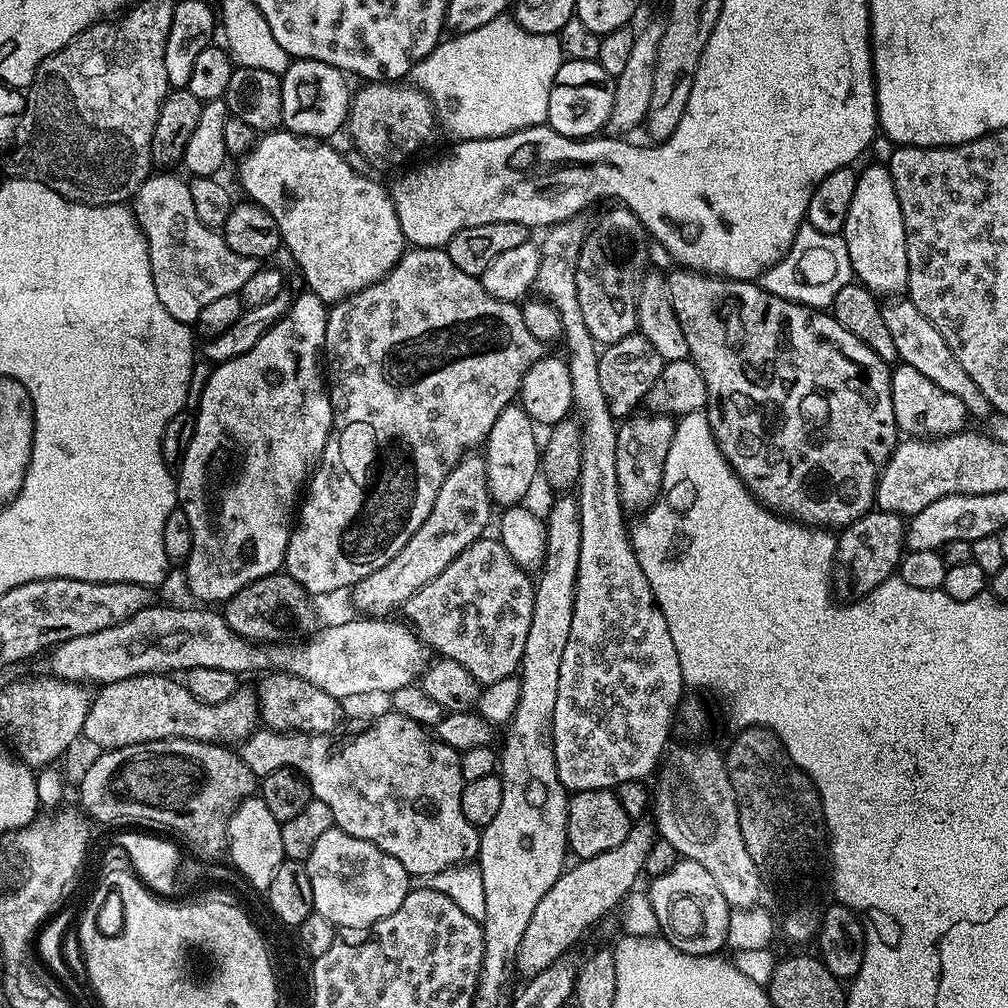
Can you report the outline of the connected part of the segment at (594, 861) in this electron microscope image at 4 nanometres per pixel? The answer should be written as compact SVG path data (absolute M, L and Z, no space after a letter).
M636 822L631 825L622 842L614 846L614 850L606 850L602 854L594 854L594 858L576 860L572 865L565 867L563 874L546 890L542 902L538 902L538 907L534 910L530 923L526 925L526 934L522 934L522 942L518 946L518 954L514 961L514 968L524 975L524 978L531 978L542 974L546 966L550 966L556 960L567 957L568 951L587 934L588 928L592 928L607 912L615 913L621 902L626 898L626 894L637 887L636 879L644 872L646 854L650 852L650 846L658 838L658 829L652 822Z

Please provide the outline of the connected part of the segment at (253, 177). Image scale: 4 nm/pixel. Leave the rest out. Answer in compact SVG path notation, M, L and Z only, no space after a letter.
M273 130L263 133L257 139L248 152L239 157L240 164L240 184L244 187L244 192L251 203L257 204L259 208L265 208L274 218L274 222L278 222L278 230L280 231L280 239L283 247L290 253L298 272L304 275L307 291L313 292L318 298L322 298L324 303L331 306L337 304L340 300L346 299L347 296L353 296L356 292L361 292L366 286L370 286L374 282L378 282L390 269L399 262L400 257L406 251L406 241L402 234L402 226L398 226L398 214L392 205L392 198L387 187L384 188L376 180L371 180L368 176L363 176L360 172L355 172L348 165L348 160L340 152L335 152L328 142L309 142L305 137L296 135L287 130Z

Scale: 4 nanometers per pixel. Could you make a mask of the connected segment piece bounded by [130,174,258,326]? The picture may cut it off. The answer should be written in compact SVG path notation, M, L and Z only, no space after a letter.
M176 174L149 175L136 192L130 207L137 227L148 240L150 270L158 299L166 310L170 310L170 314L174 314L174 318L178 318L178 322L192 326L199 321L202 309L214 302L214 298L239 293L240 288L246 286L250 274L256 272L258 262L254 258L234 254L217 229L207 228L198 222L188 180L179 180L172 175Z

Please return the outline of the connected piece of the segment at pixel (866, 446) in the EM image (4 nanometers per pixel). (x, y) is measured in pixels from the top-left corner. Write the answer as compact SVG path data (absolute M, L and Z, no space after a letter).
M691 270L669 271L666 279L670 302L678 318L678 326L682 326L682 334L686 334L689 357L696 363L698 370L702 370L702 376L706 378L708 394L706 415L710 428L722 454L740 476L744 487L749 488L752 495L765 507L808 526L853 524L859 516L865 516L873 511L876 499L876 479L880 476L881 468L898 443L898 429L890 394L892 373L889 364L882 362L882 358L878 358L878 354L874 354L870 346L854 338L854 334L850 334L850 330L846 330L846 326L842 326L827 311L807 308L804 304L778 298L770 294L759 283L750 280L730 280L723 276L710 276L707 272Z

